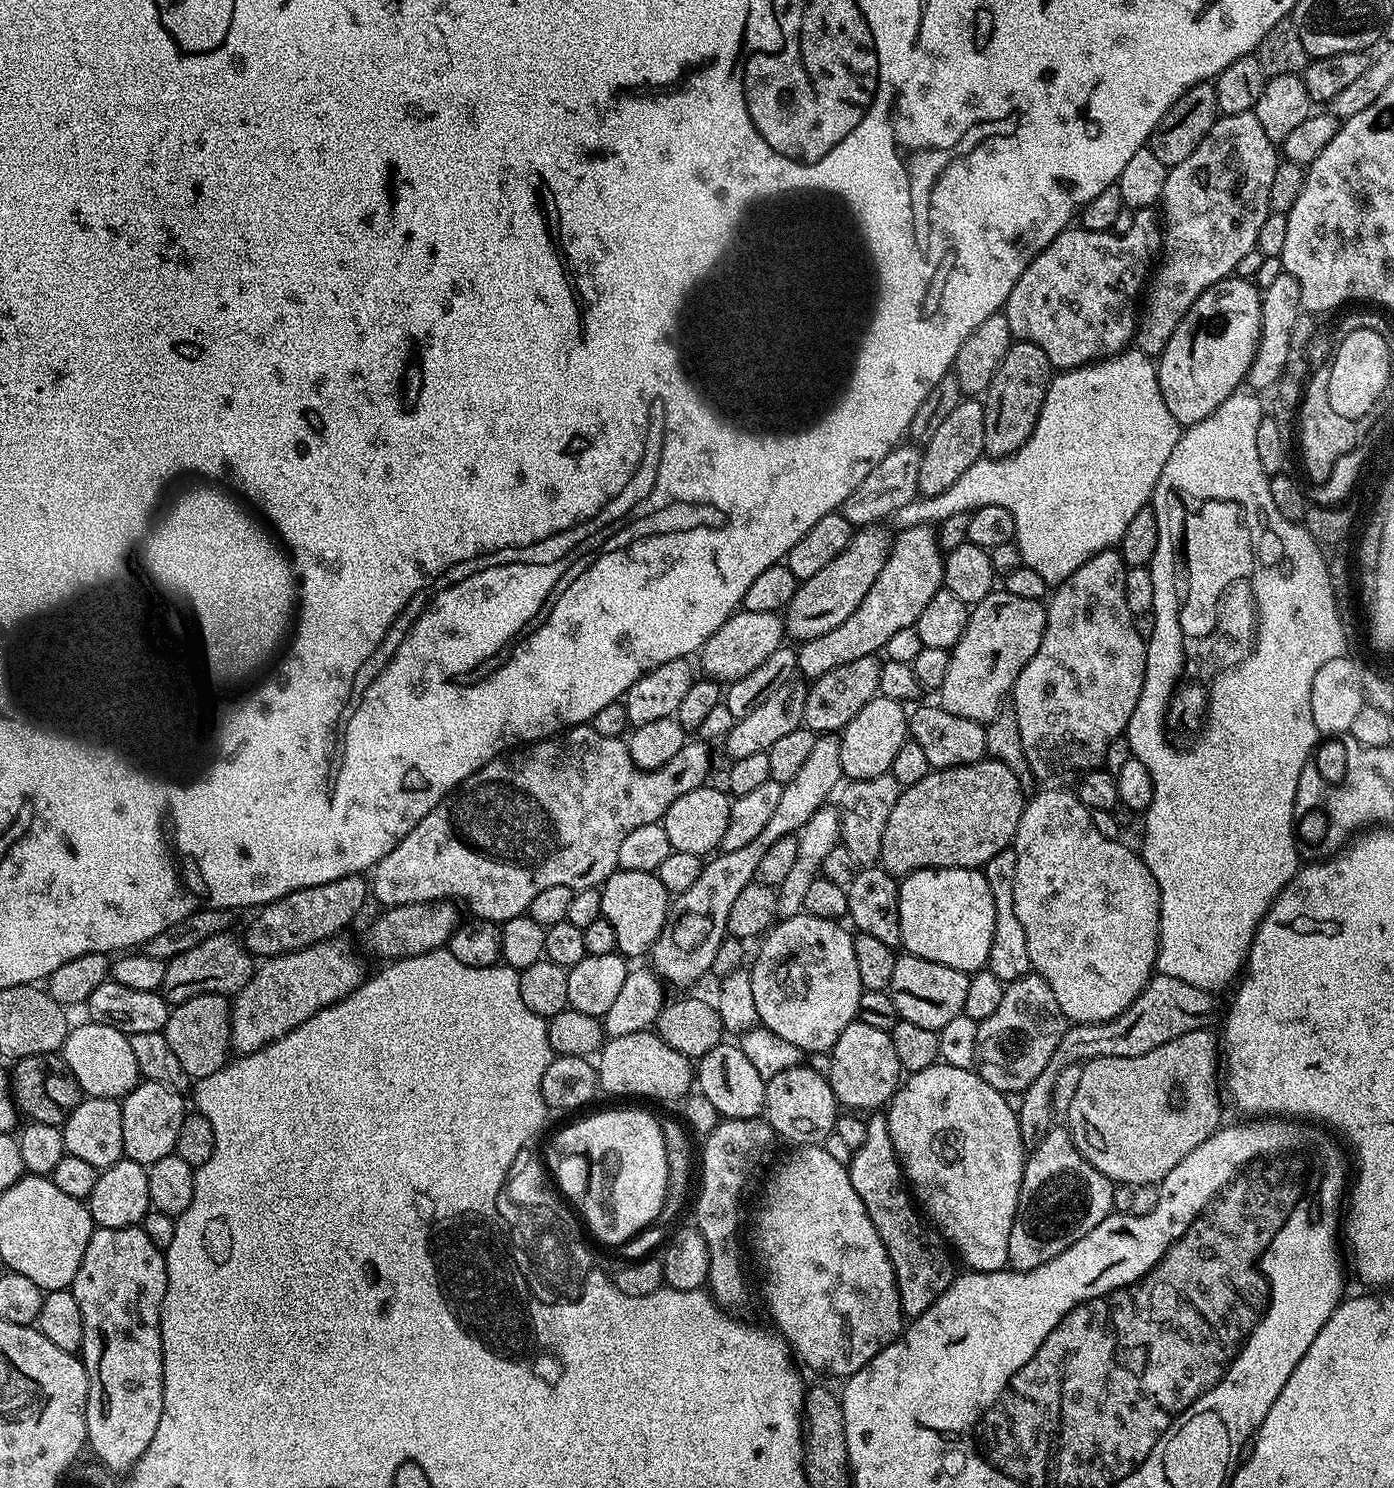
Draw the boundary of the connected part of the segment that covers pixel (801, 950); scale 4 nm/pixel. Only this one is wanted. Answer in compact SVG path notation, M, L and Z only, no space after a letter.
M807 914L781 919L763 937L764 945L756 961L750 965L759 1023L800 1047L805 1054L827 1053L836 1045L838 1034L842 1034L842 1030L846 1030L846 1026L856 1019L862 989L858 978L858 962L854 962L853 933L843 926L843 923Z

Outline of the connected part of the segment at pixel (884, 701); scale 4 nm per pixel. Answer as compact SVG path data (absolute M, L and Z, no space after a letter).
M877 695L839 733L840 753L842 754L842 770L849 781L878 778L878 774L892 771L894 757L898 749L909 739L909 713L904 712L905 705L898 700L891 700Z

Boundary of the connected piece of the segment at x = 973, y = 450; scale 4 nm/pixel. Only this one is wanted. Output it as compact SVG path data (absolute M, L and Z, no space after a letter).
M961 398L954 410L950 410L950 414L946 414L946 418L942 418L940 425L932 431L920 453L916 490L921 497L938 495L950 488L976 460L985 455L983 410L984 405L979 399Z

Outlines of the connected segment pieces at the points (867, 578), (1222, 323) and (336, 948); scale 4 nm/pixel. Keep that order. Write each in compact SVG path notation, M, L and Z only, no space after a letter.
M869 524L853 535L851 542L830 562L830 566L822 566L814 578L803 581L797 587L794 598L783 609L782 619L787 639L792 642L813 640L822 634L830 634L830 630L838 630L846 618L850 618L858 610L862 598L866 598L870 586L874 586L874 578L882 572L882 566L892 548L894 536L887 527L880 524Z
M1268 256L1264 258L1261 269L1254 277L1255 283L1248 278L1229 278L1218 281L1197 298L1194 306L1190 306L1190 310L1182 318L1182 322L1178 322L1174 334L1170 334L1170 342L1166 342L1166 350L1158 357L1156 373L1162 390L1162 398L1170 414L1176 416L1180 425L1191 426L1202 422L1203 416L1214 414L1214 410L1222 406L1224 400L1235 396L1241 385L1245 383L1260 341L1261 289L1270 286L1282 271L1283 264L1279 257Z
M344 938L323 940L297 952L270 956L253 971L250 982L237 992L232 1005L232 1046L237 1053L256 1052L290 1034L318 1010L338 1003L363 984L364 964Z

